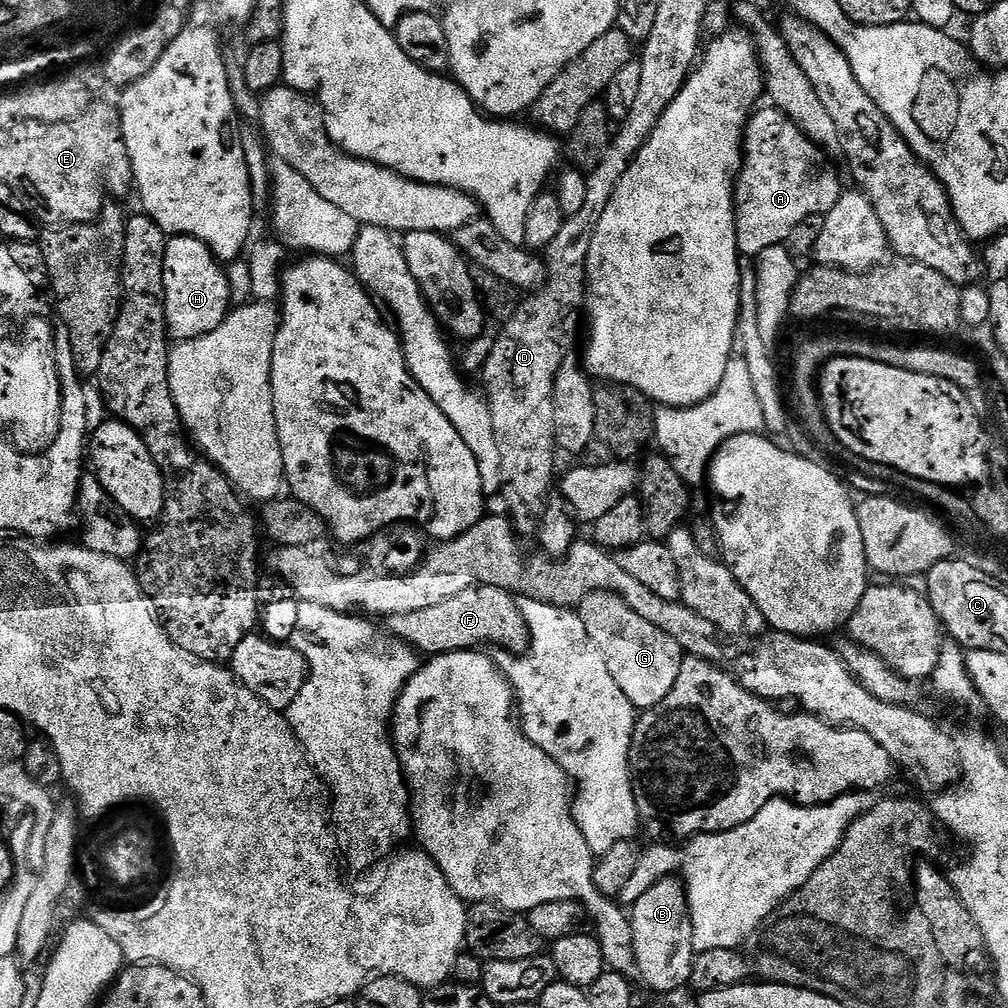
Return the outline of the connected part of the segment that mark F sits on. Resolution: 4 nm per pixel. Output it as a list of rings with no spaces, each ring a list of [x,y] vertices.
[[[485,584],[462,590],[462,594],[454,594],[454,598],[446,598],[446,602],[441,602],[439,606],[430,606],[427,610],[414,610],[414,614],[394,614],[387,617],[386,624],[391,635],[428,658],[447,652],[480,650],[484,648],[483,644],[504,648],[500,650],[508,654],[523,654],[532,641],[517,601],[501,588]]]

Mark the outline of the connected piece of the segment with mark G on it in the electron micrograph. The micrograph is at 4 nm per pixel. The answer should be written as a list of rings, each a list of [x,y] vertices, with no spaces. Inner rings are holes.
[[[595,592],[578,606],[582,622],[586,622],[586,634],[594,638],[594,646],[602,650],[606,666],[610,666],[610,678],[618,682],[618,690],[630,698],[637,710],[647,710],[658,706],[678,679],[685,653],[681,652],[678,642],[670,638],[658,626],[650,626],[646,618],[641,618],[626,606],[623,598],[614,592]]]

